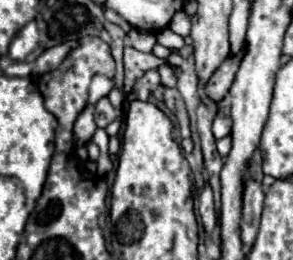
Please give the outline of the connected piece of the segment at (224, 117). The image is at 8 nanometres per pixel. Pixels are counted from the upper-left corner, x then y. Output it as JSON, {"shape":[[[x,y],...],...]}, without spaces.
{"shape":[[[220,107],[216,119],[214,119],[214,125],[212,125],[212,131],[214,131],[214,137],[216,139],[222,139],[230,133],[232,129],[232,119],[230,119],[230,107]]]}

